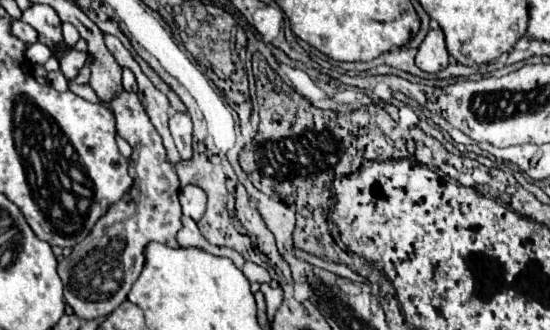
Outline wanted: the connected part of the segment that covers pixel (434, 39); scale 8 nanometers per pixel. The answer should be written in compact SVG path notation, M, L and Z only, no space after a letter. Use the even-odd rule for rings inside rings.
M432 28L432 32L426 34L416 54L416 66L430 74L436 74L448 66L448 50L440 28Z

